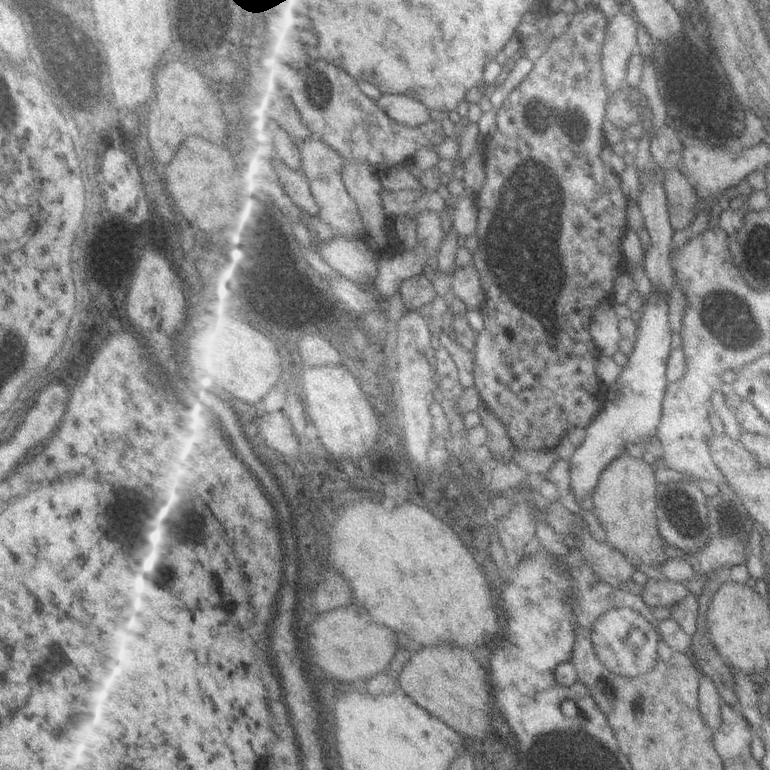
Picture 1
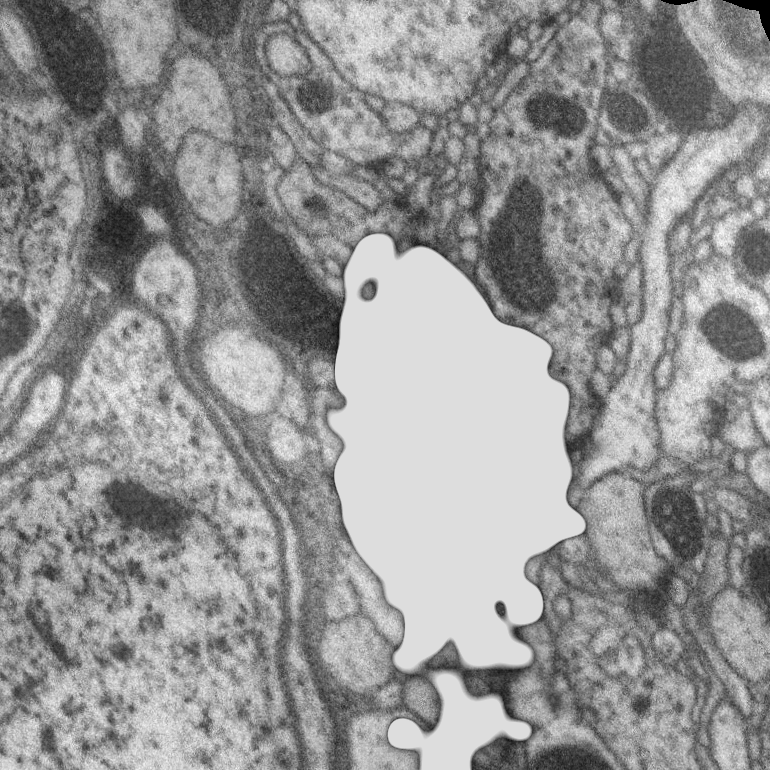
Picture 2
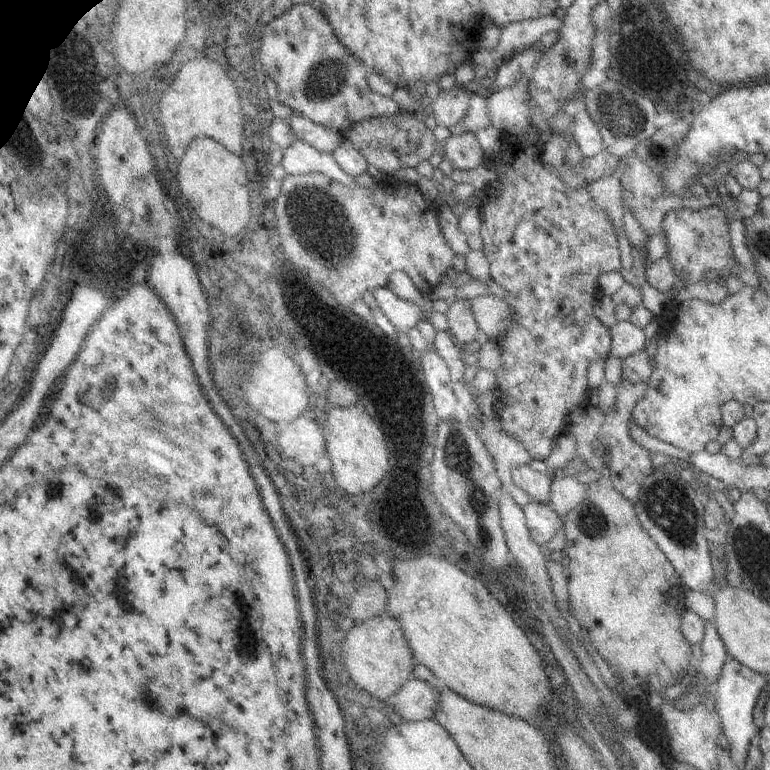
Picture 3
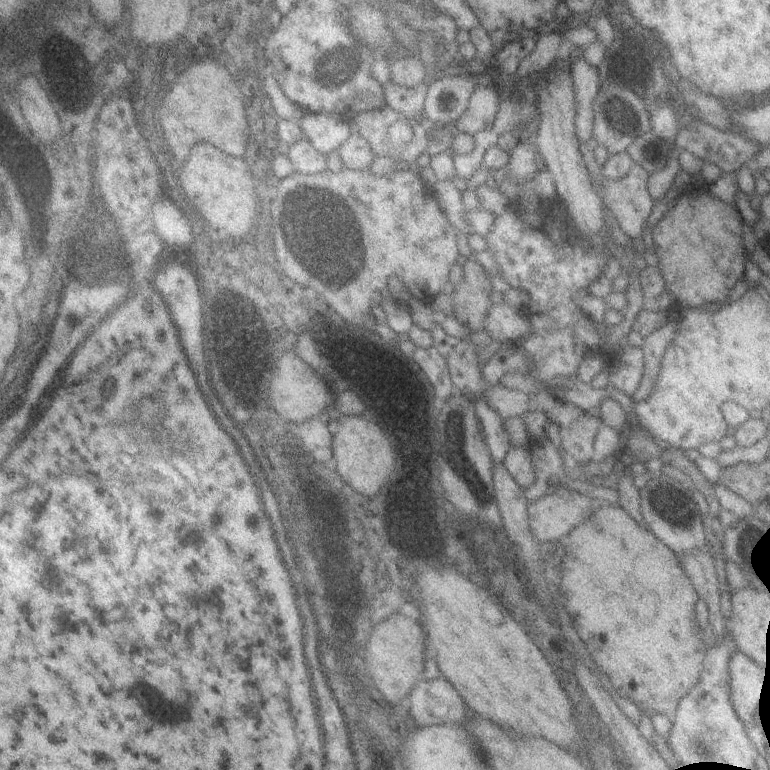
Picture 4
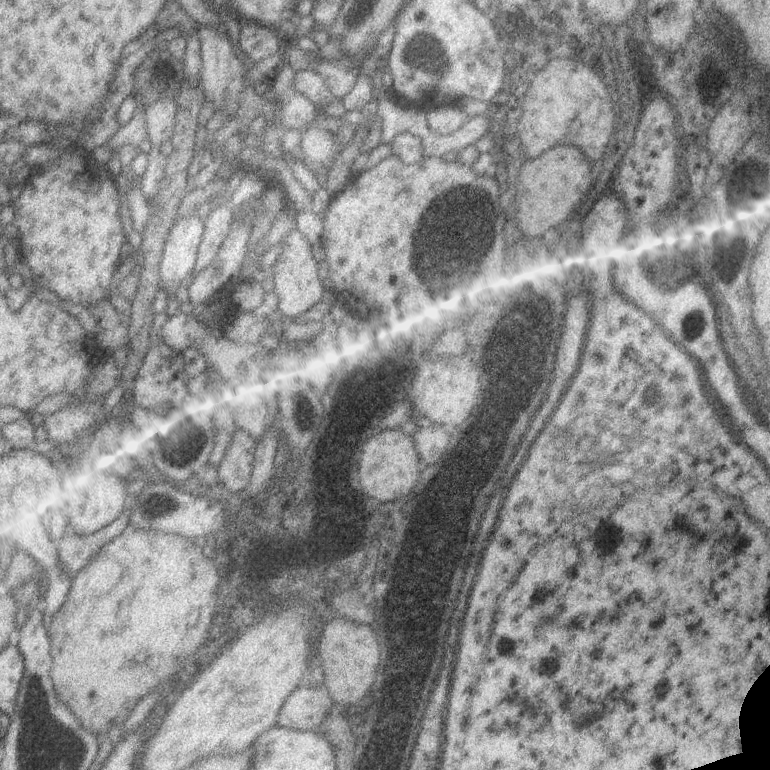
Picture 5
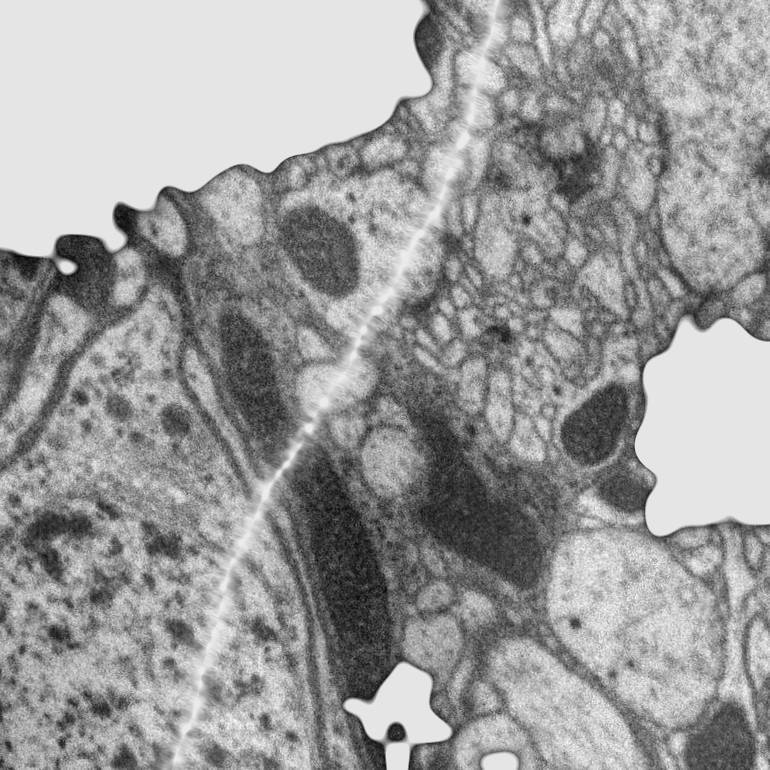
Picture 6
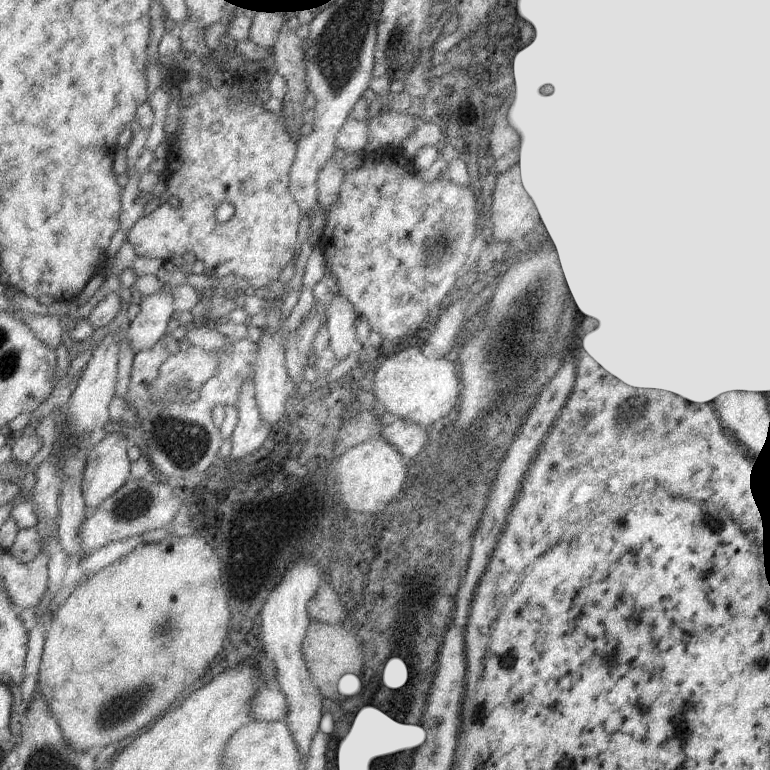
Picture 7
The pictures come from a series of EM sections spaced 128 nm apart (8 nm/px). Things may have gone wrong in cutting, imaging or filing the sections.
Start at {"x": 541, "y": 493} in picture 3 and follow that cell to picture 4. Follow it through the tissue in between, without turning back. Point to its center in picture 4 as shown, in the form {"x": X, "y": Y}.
{"x": 518, "y": 462}

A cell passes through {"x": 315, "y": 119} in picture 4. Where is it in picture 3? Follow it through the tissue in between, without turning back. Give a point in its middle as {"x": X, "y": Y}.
{"x": 323, "y": 139}

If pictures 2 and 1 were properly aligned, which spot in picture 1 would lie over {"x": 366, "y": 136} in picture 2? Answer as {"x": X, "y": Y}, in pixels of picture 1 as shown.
{"x": 369, "y": 126}

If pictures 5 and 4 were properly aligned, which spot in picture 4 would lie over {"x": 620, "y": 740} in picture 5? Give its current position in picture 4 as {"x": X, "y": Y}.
{"x": 142, "y": 737}

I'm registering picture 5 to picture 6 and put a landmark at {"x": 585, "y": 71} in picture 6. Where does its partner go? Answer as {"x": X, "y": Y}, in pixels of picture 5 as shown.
{"x": 195, "y": 76}

